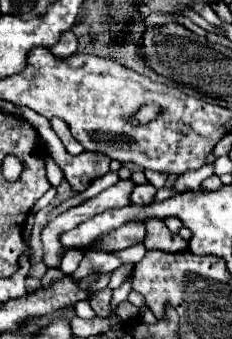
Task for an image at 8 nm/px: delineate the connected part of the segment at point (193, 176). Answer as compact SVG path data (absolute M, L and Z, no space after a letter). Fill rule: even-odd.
M214 162L205 164L197 170L187 171L176 179L173 189L177 193L197 190L202 182L214 174Z

